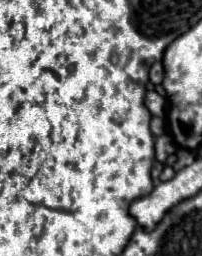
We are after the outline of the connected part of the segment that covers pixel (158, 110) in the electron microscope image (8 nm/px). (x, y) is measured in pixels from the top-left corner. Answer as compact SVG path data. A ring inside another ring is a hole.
M149 90L145 96L145 106L153 116L165 116L167 114L167 100L159 96L155 90Z

